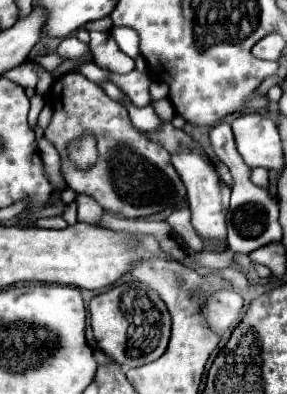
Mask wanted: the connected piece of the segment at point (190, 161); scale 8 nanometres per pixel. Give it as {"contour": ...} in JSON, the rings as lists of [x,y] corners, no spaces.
{"contour":[[[182,150],[180,154],[172,156],[172,166],[176,168],[176,172],[180,174],[184,186],[186,186],[186,202],[192,210],[192,226],[198,232],[198,236],[212,244],[212,246],[228,246],[226,242],[226,210],[228,210],[228,202],[230,202],[230,190],[226,188],[226,184],[218,178],[214,166],[208,162],[208,158],[200,156],[198,152],[190,152],[190,150]]]}

